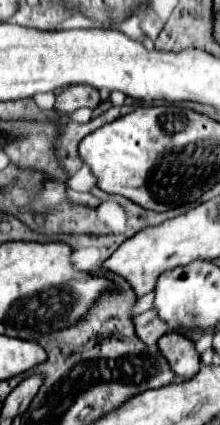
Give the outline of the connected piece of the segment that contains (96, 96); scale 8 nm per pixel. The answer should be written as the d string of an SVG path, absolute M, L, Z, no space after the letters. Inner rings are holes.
M71 85L71 87L63 89L63 93L57 95L55 111L73 113L81 107L95 109L99 103L101 103L101 93L97 89L93 89L91 85Z

